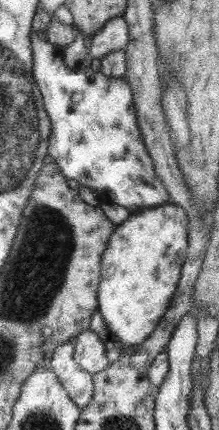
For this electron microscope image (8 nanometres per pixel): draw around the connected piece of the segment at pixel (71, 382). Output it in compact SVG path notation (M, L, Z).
M73 341L66 342L64 346L54 351L49 369L58 377L64 392L79 408L84 408L93 395L92 374L83 371L72 358Z

